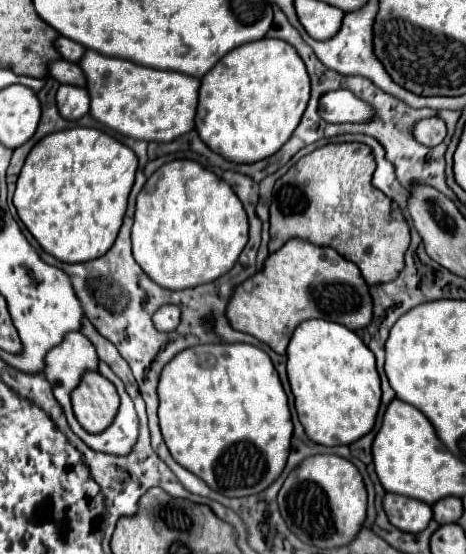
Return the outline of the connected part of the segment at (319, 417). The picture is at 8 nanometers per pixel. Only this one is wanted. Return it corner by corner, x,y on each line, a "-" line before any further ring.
309,319
301,323
295,329
287,347
287,375
291,391
295,395
295,409
299,421
311,441
329,447
351,445
373,429
381,405
381,379
377,373
375,355
351,329
325,319

